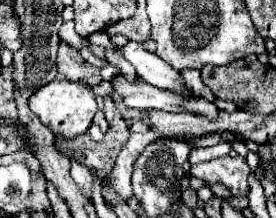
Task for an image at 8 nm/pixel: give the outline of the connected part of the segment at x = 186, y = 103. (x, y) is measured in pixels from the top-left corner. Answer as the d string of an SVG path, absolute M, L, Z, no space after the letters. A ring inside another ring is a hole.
M118 73L112 79L112 87L122 97L128 109L140 109L140 111L160 109L170 113L190 111L196 115L206 115L210 119L218 117L218 107L206 99L182 99L180 95L172 95L170 91L160 91L158 87L152 87L142 79L136 79L132 83L122 73Z

